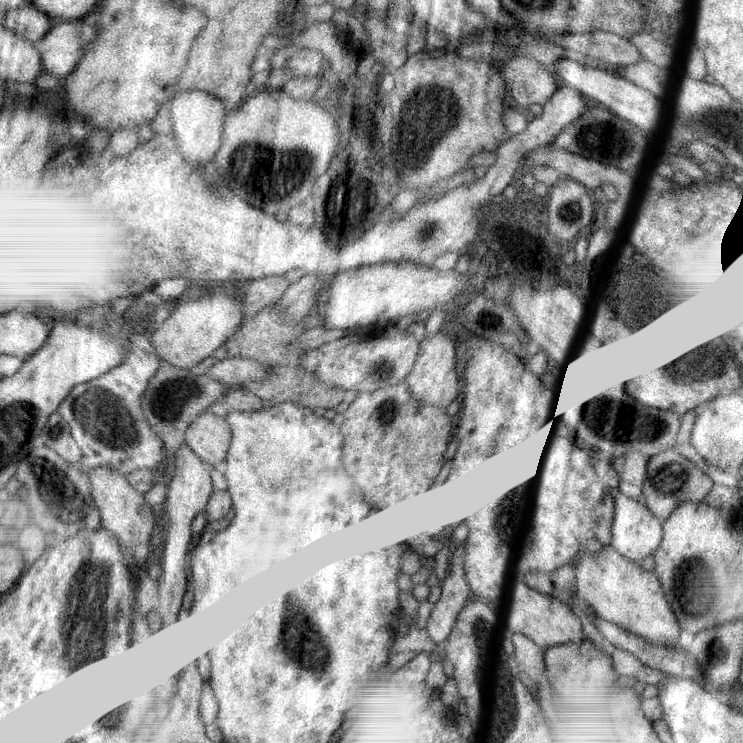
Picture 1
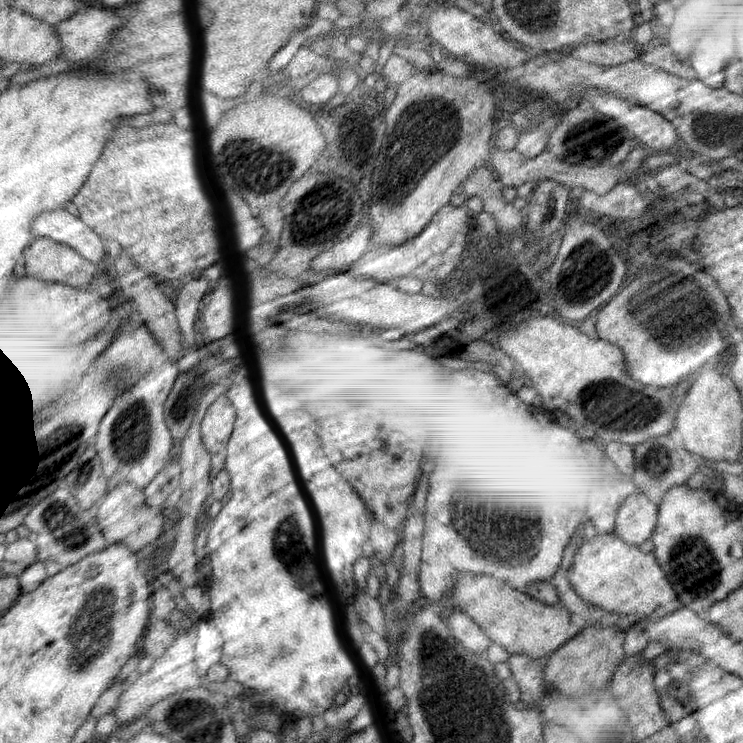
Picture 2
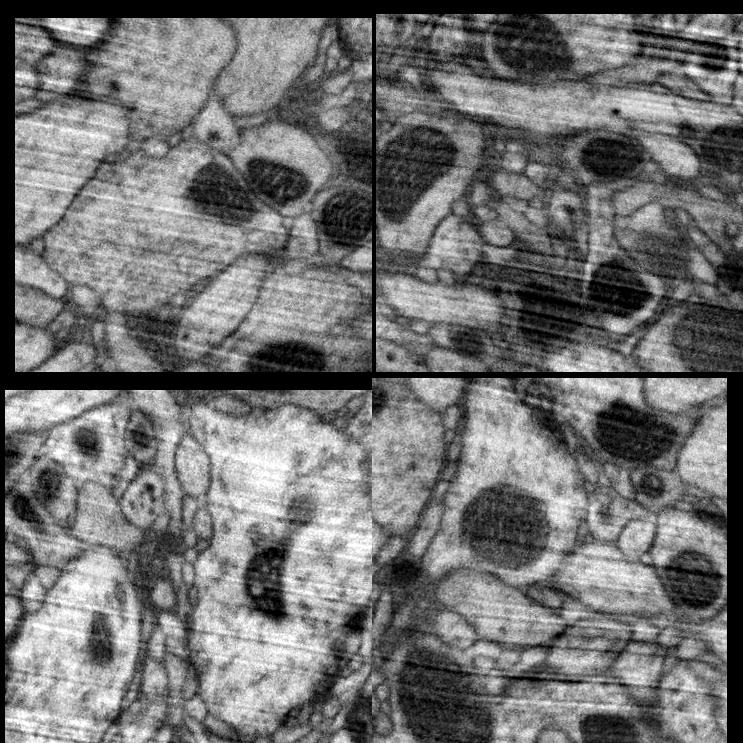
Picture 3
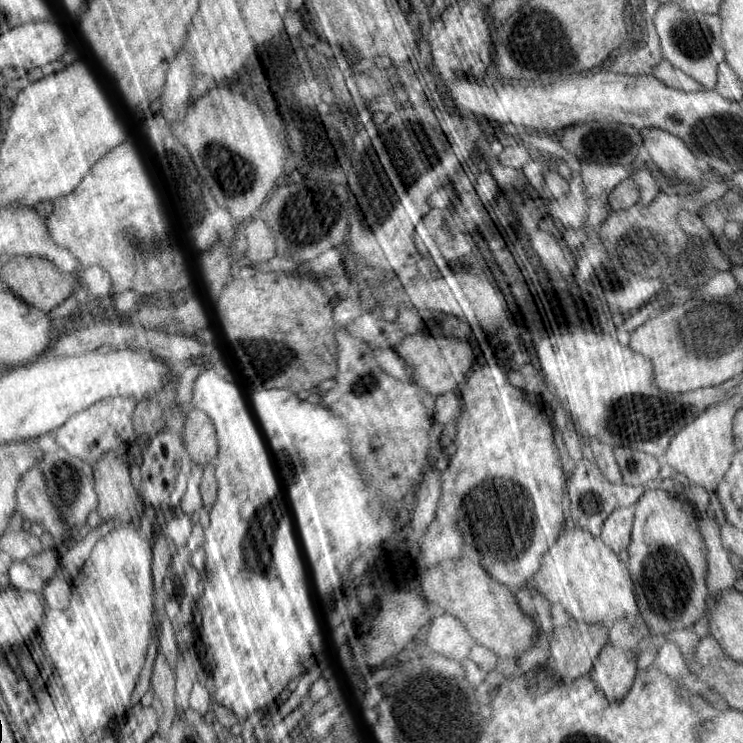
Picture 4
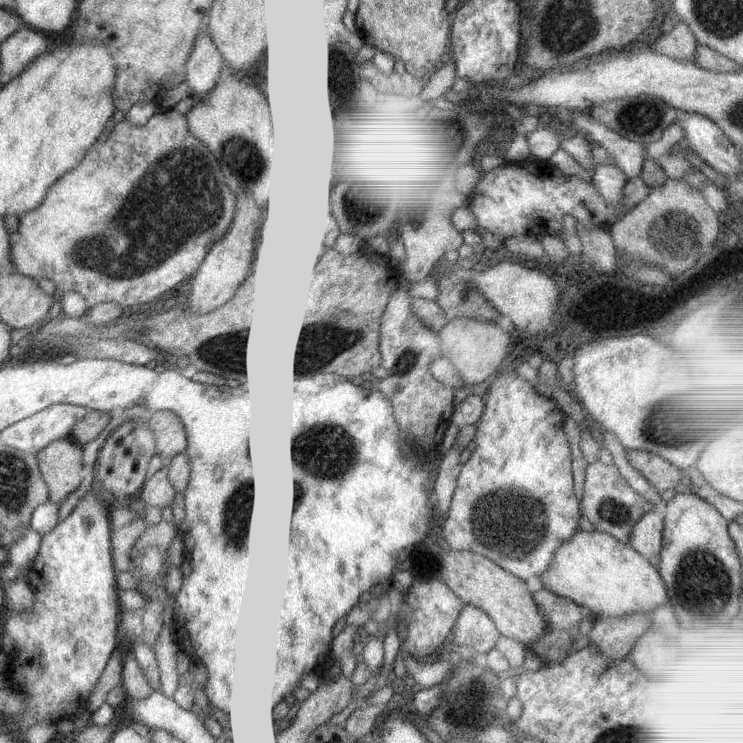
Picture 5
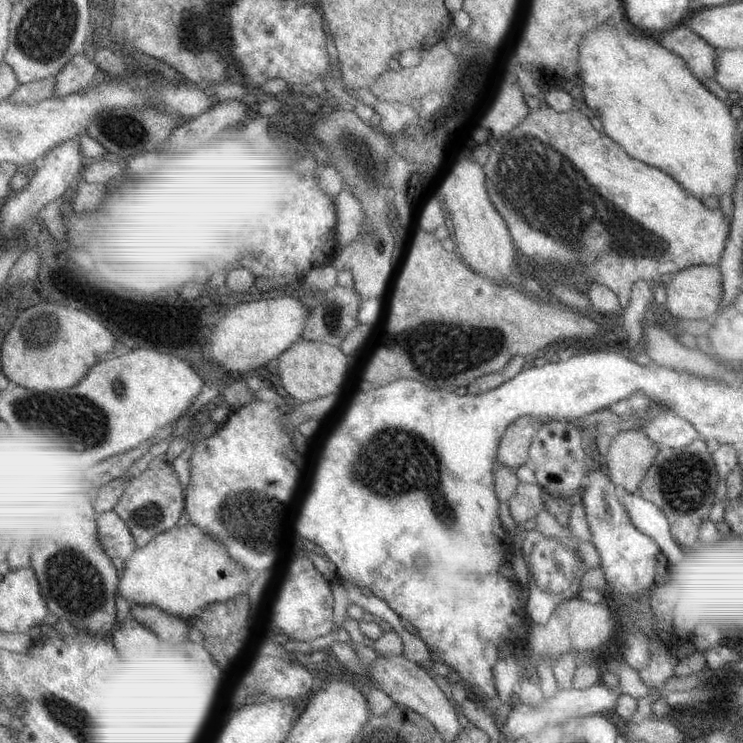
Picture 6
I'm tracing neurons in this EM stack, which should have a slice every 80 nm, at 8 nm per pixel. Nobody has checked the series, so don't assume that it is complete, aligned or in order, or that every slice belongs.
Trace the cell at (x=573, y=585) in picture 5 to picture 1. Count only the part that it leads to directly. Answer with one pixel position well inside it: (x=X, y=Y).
(x=612, y=590)

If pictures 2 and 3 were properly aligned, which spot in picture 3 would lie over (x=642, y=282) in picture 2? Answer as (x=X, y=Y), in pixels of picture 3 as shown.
(x=678, y=310)

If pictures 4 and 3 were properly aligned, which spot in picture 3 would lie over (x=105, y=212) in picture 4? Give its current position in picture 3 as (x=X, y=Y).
(x=90, y=240)

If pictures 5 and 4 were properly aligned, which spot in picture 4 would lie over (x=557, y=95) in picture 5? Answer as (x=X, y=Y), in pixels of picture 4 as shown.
(x=535, y=112)

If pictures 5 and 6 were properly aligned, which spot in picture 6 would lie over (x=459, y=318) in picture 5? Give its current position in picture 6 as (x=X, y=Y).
(x=332, y=347)

